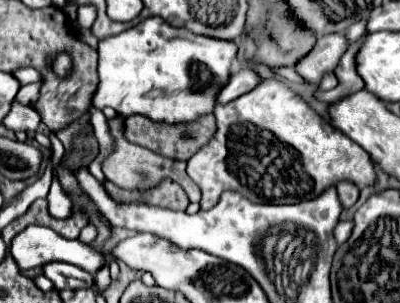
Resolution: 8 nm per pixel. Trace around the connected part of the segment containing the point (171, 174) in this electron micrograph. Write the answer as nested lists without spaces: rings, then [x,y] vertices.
[[[117,115],[108,119],[110,132],[115,137],[115,151],[111,153],[101,163],[101,169],[105,173],[105,177],[117,186],[126,190],[150,190],[156,187],[162,179],[171,179],[175,183],[191,183],[191,191],[193,191],[193,181],[189,179],[187,171],[185,171],[185,161],[175,161],[175,159],[165,159],[165,157],[145,148],[141,145],[133,145],[125,139],[125,117]]]

